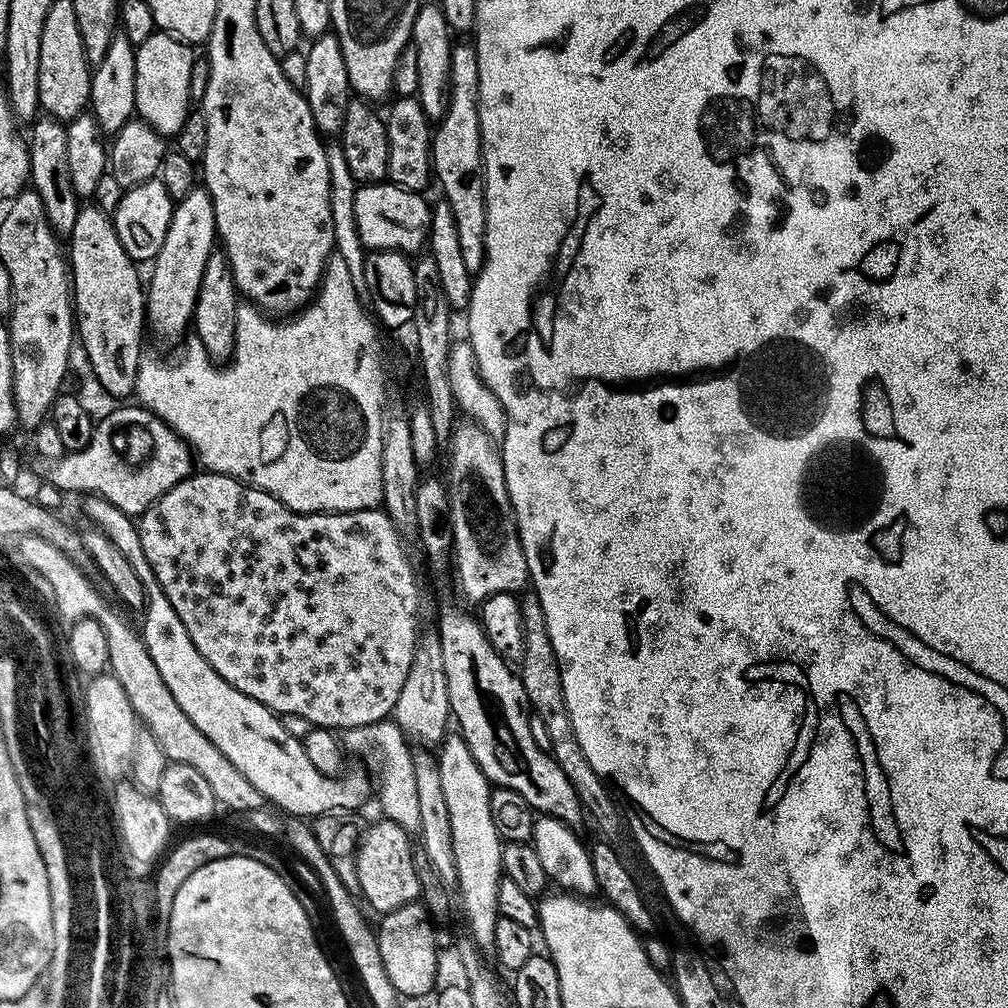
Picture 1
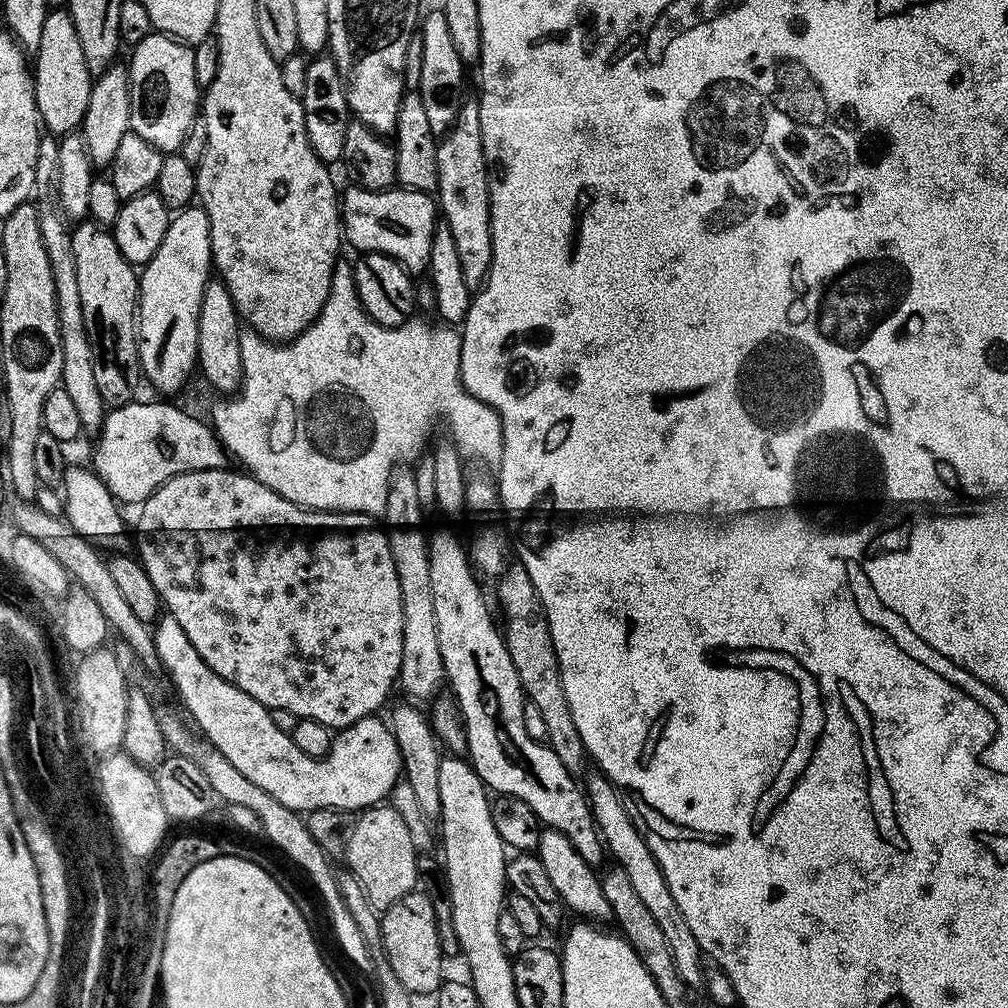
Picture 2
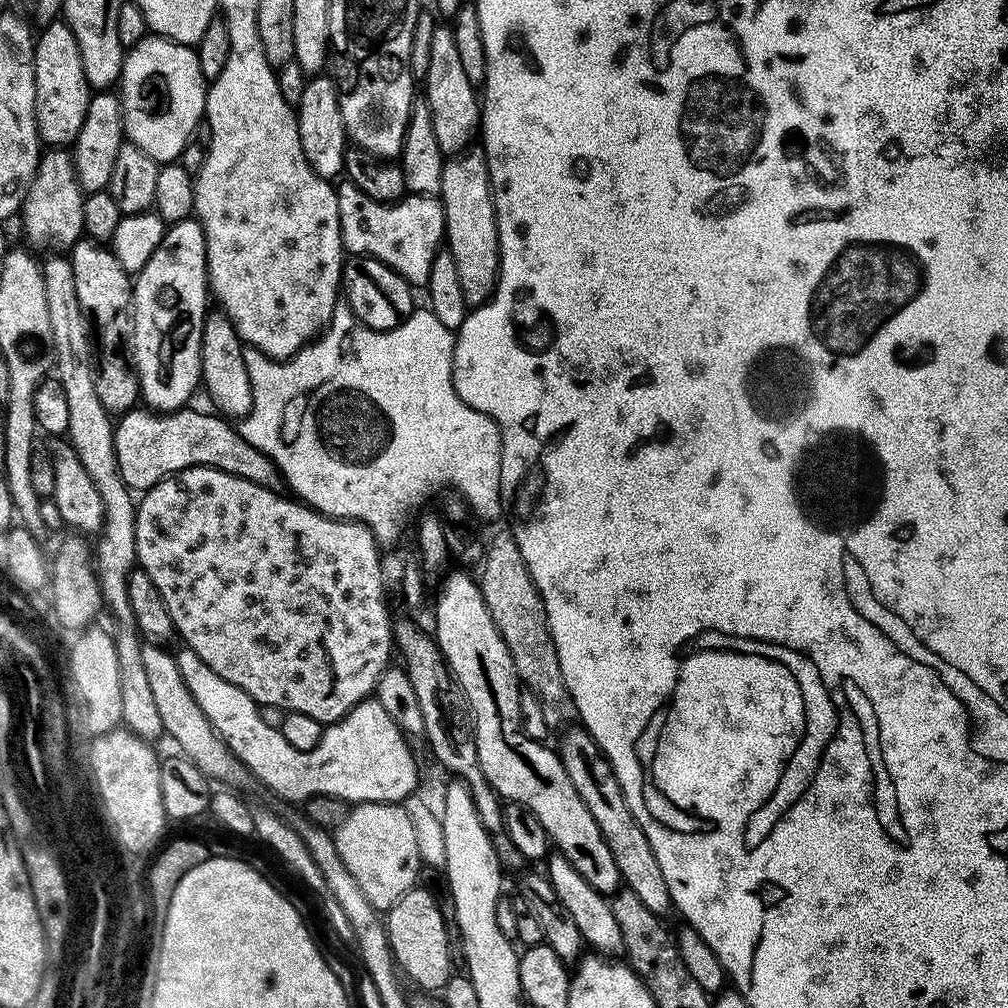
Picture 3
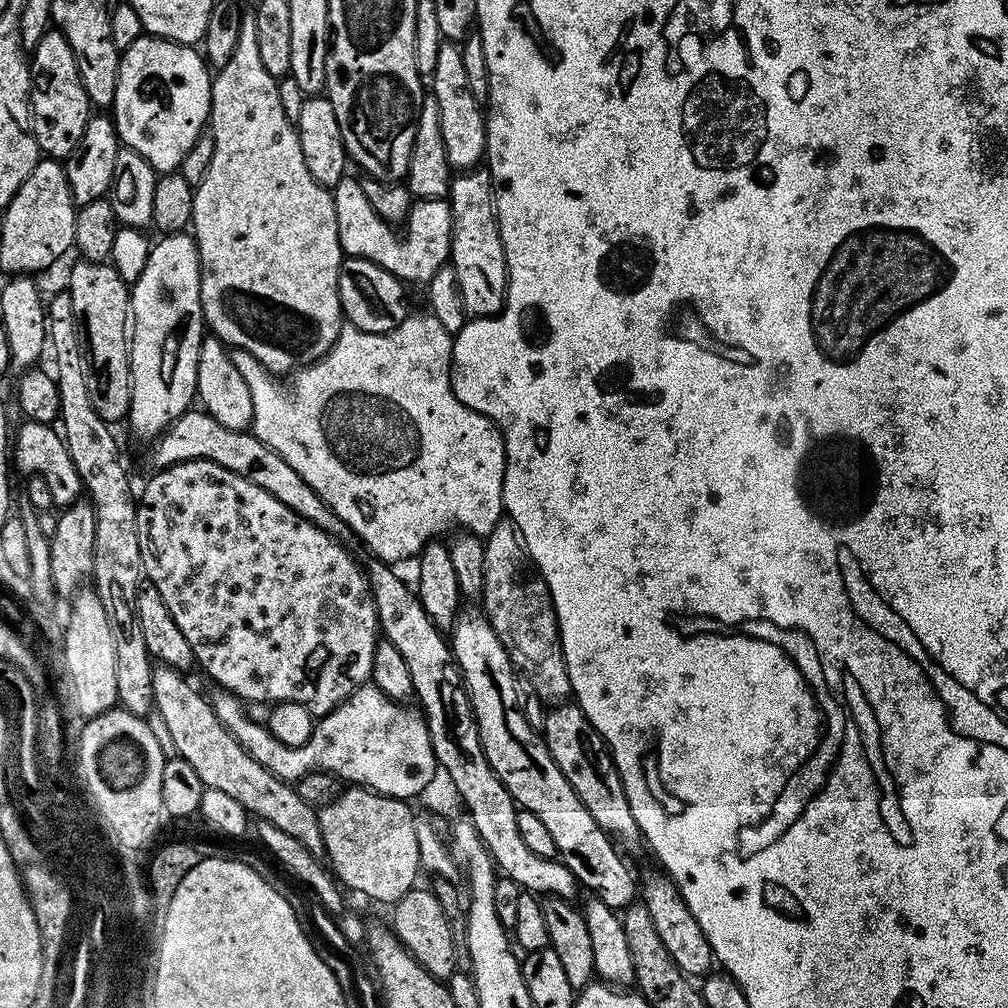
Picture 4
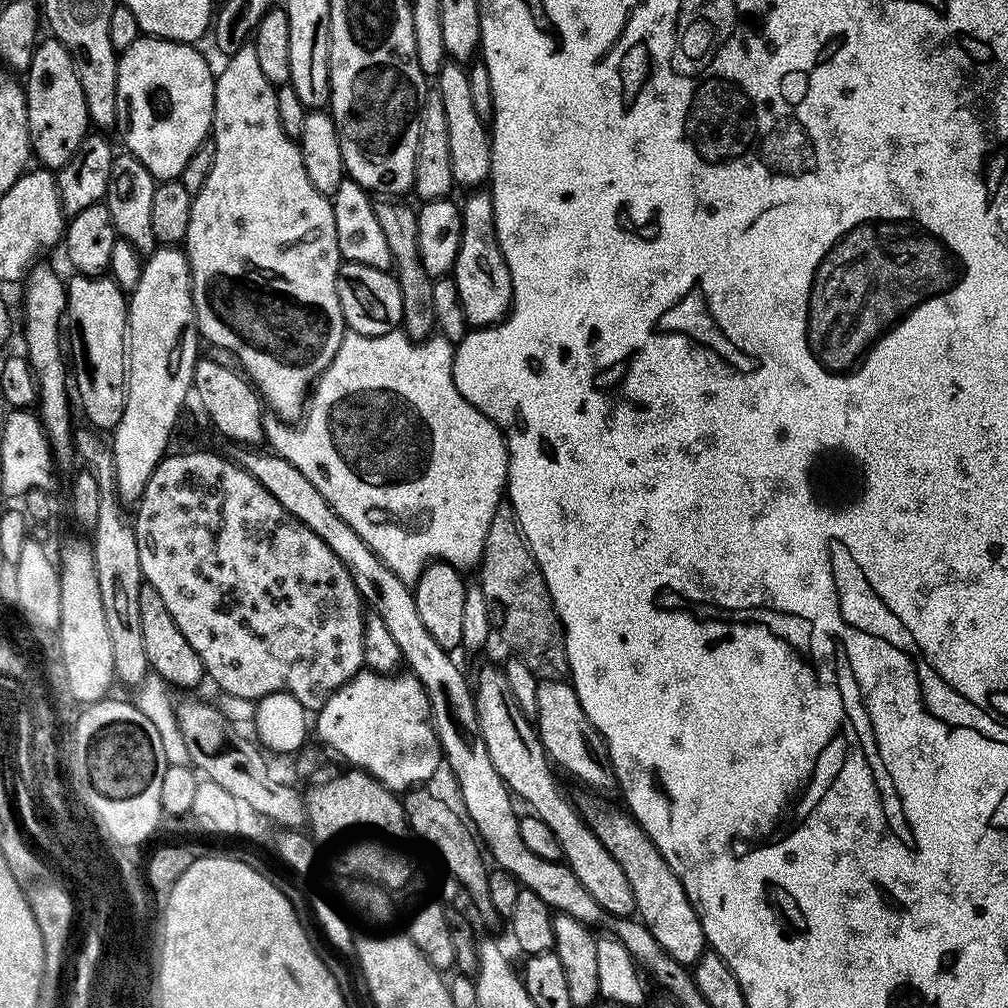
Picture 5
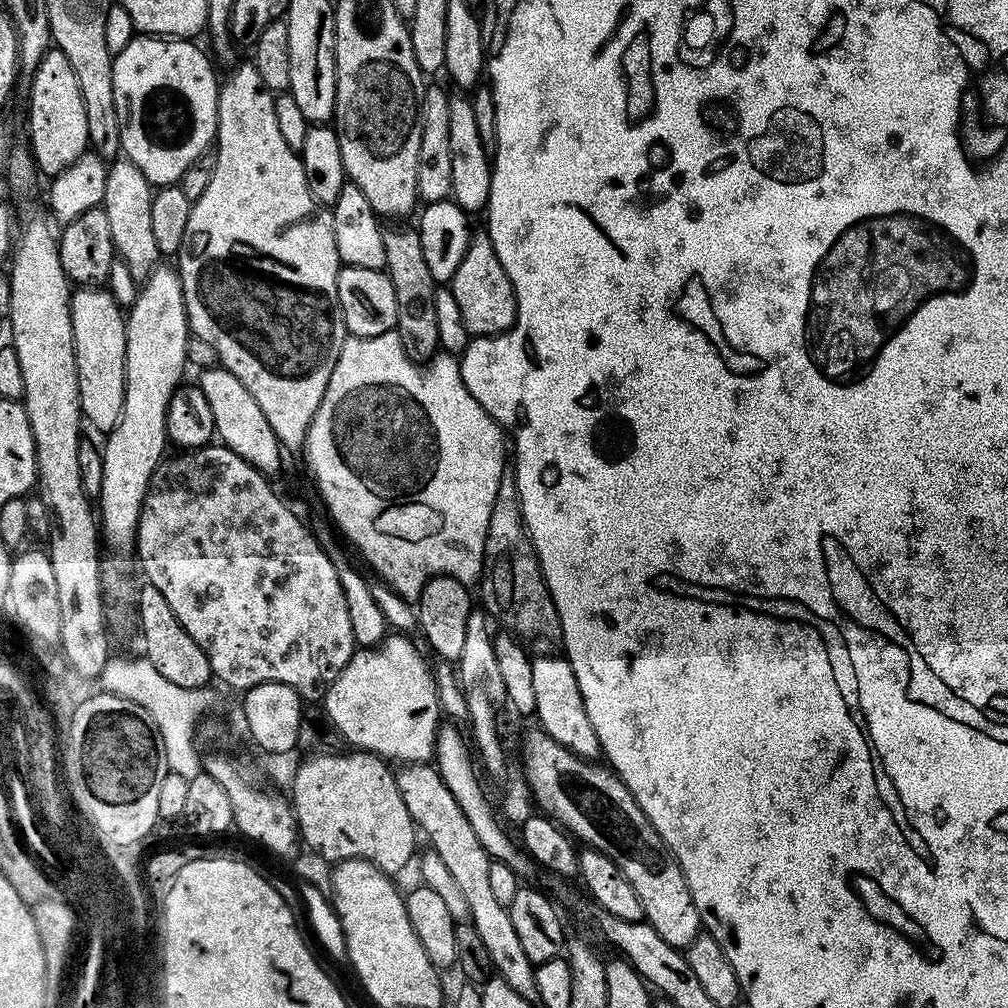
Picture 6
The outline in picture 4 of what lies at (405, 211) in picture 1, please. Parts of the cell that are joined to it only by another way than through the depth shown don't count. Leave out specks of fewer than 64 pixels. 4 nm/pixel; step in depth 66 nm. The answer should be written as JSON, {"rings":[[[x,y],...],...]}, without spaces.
{"rings":[[[345,174],[331,189],[331,194],[334,214],[338,214],[338,242],[345,257],[369,260],[394,274],[401,282],[421,286],[427,285],[439,268],[449,263],[452,254],[452,211],[447,199],[416,200],[402,225],[404,233],[399,236],[396,233],[399,231],[387,224],[376,213],[374,206],[366,202],[366,194],[362,194],[357,177]]]}

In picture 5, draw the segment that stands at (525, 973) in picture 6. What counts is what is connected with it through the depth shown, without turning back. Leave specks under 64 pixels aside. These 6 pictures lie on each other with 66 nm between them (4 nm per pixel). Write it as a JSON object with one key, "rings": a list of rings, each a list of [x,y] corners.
{"rings":[[[417,786],[403,793],[402,803],[404,812],[408,816],[409,829],[415,835],[417,832],[430,847],[436,848],[435,855],[441,865],[451,872],[454,878],[458,878],[461,889],[476,903],[477,910],[486,914],[491,913],[492,903],[488,889],[490,864],[482,851],[481,841],[474,835],[465,817],[459,811],[456,813],[442,797],[435,796],[430,789],[431,787],[428,786]]]}

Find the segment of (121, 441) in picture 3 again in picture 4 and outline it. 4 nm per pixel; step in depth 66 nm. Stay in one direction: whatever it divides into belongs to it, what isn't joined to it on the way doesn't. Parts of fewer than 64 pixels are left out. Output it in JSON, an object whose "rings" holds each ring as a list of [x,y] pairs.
{"rings":[[[189,410],[173,424],[168,425],[152,446],[152,460],[156,463],[157,469],[169,468],[172,464],[191,460],[209,460],[254,482],[254,486],[262,486],[262,490],[274,494],[278,502],[290,506],[294,514],[306,518],[337,541],[348,542],[348,539],[353,539],[352,529],[346,522],[342,522],[342,518],[338,518],[338,514],[334,514],[330,505],[305,482],[302,474],[298,474],[298,470],[294,470],[294,466],[290,466],[286,458],[282,458],[273,448],[266,446],[251,431],[230,430],[208,412]]]}

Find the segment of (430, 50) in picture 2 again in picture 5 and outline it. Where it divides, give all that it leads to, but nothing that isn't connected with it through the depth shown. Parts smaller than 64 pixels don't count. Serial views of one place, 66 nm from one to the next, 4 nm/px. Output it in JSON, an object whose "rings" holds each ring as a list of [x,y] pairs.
{"rings":[[[445,62],[440,75],[434,80],[435,91],[442,94],[442,106],[446,109],[446,134],[450,138],[450,170],[454,174],[454,185],[464,187],[464,190],[476,190],[480,184],[492,175],[492,141],[489,129],[478,113],[474,111],[474,101],[470,98],[470,82],[465,65],[460,62]]]}

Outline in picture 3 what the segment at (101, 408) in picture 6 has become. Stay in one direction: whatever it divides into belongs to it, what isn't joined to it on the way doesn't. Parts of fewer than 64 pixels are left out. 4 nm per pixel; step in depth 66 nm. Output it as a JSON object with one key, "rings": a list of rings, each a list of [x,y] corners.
{"rings":[[[82,238],[72,245],[70,259],[74,270],[74,287],[78,290],[78,306],[82,306],[82,314],[88,321],[90,335],[94,341],[92,369],[98,402],[102,402],[102,406],[110,414],[133,411],[140,400],[140,384],[136,380],[136,369],[126,351],[133,281],[122,262],[118,262],[111,247],[95,240]]]}

